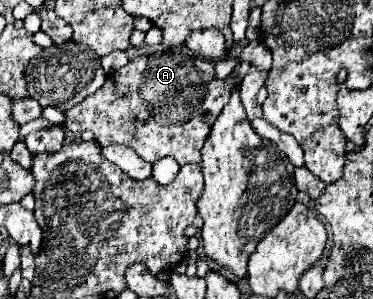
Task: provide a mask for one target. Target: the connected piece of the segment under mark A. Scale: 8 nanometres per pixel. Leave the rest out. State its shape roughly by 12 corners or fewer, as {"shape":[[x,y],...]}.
{"shape":[[141,55],[65,111],[149,163],[201,163],[235,85],[213,63]]}

